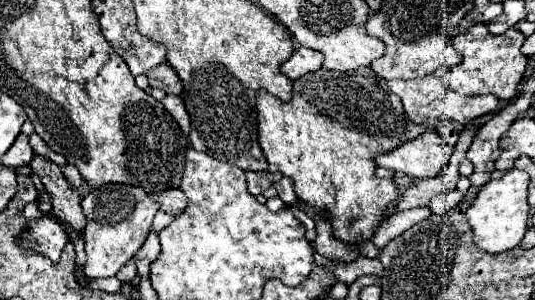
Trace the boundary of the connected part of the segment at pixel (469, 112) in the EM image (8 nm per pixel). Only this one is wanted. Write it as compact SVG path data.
M447 70L433 72L423 78L413 80L389 80L389 88L401 98L403 108L407 116L415 124L423 124L429 118L441 118L441 120L455 120L459 124L467 124L469 120L475 120L479 116L485 116L489 112L495 112L499 106L499 98L493 94L479 94L479 96L461 96L455 94L447 82Z

